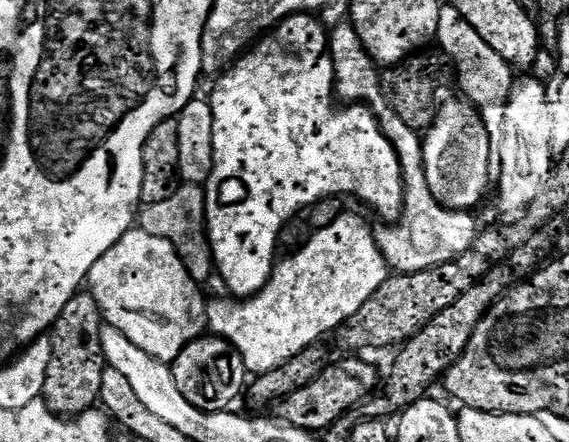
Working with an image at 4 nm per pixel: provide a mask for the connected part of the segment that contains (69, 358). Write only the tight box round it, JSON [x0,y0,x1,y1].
[42,292,106,419]

